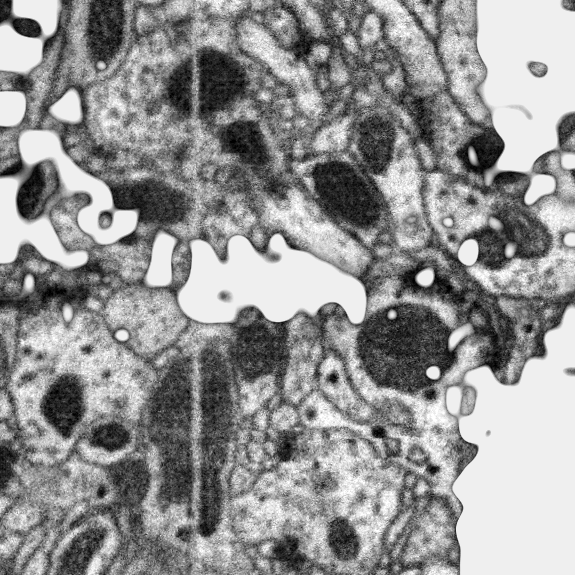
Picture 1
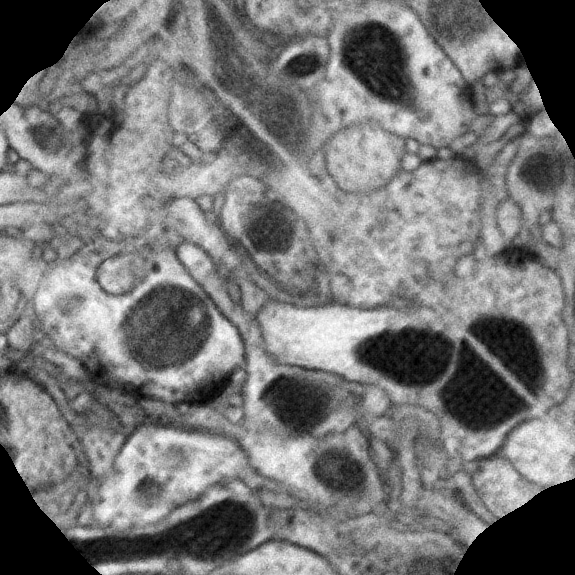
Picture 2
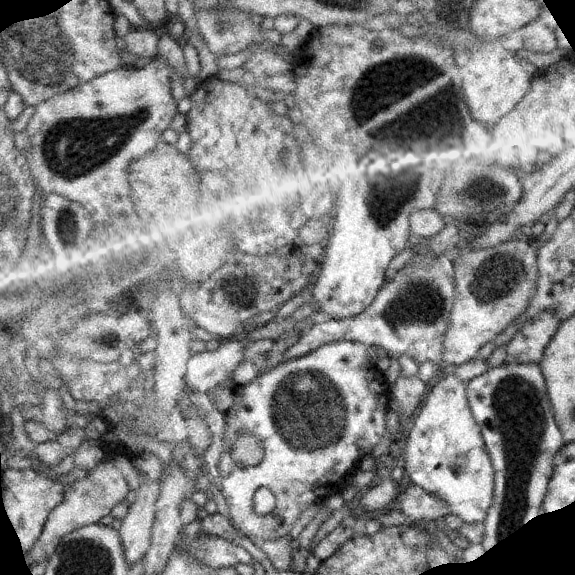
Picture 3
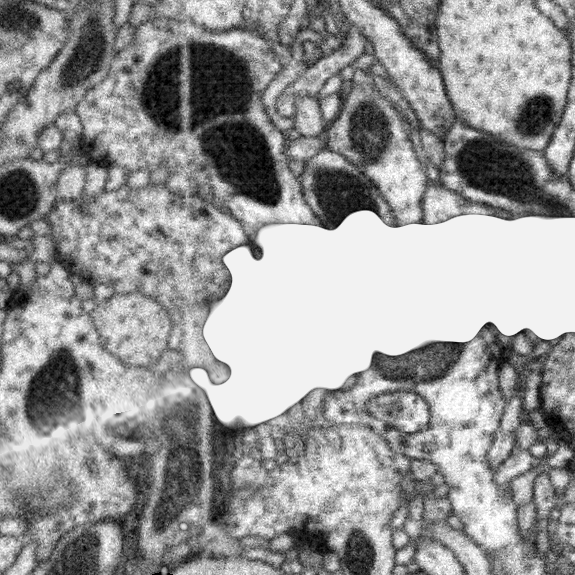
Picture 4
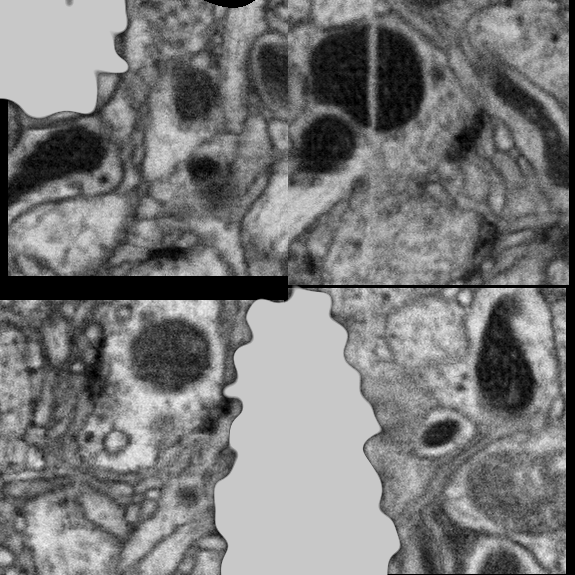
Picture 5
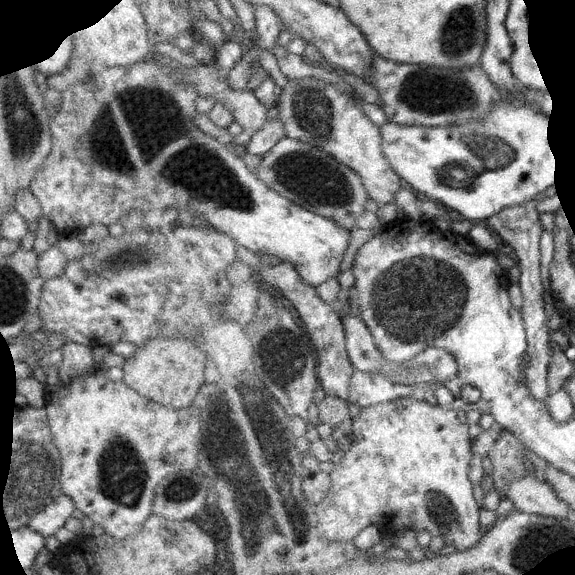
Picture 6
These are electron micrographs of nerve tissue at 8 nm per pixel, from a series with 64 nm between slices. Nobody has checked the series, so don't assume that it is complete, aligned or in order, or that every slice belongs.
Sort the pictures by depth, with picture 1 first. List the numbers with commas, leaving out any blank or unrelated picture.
1, 6, 4, 2, 3, 5

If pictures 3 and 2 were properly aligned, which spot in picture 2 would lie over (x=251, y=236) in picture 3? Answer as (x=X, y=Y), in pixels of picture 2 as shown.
(x=324, y=231)

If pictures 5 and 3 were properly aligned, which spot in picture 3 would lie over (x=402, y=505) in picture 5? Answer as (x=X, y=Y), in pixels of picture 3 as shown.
(x=45, y=289)

